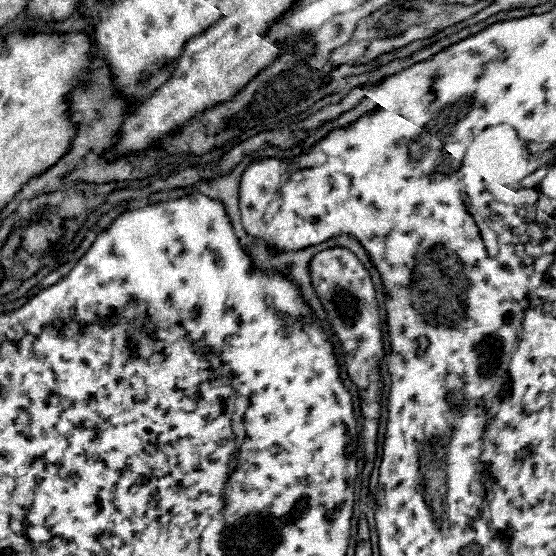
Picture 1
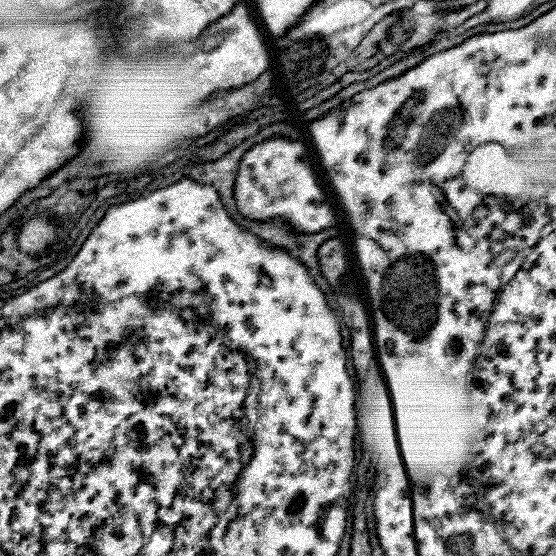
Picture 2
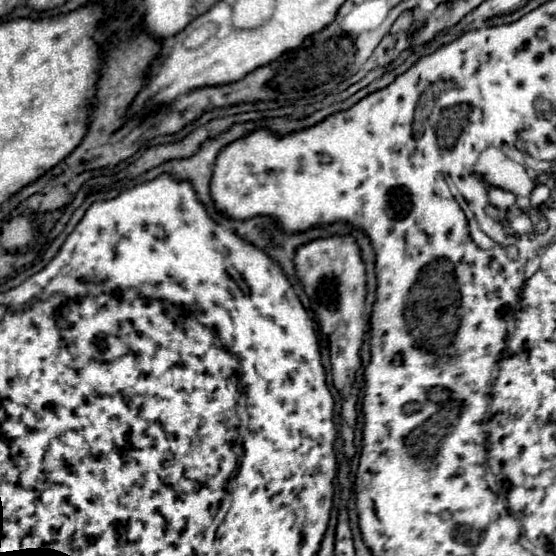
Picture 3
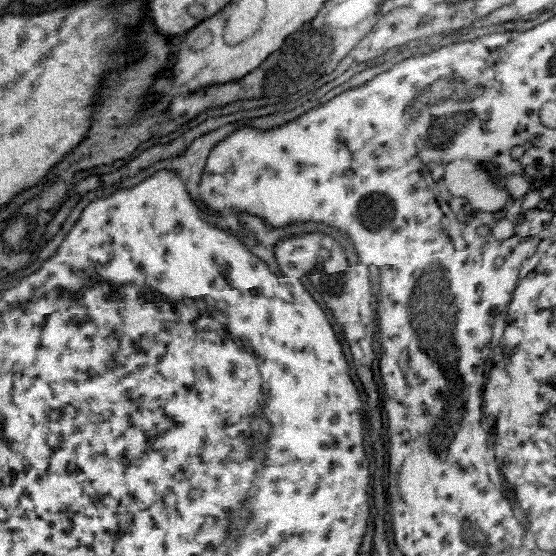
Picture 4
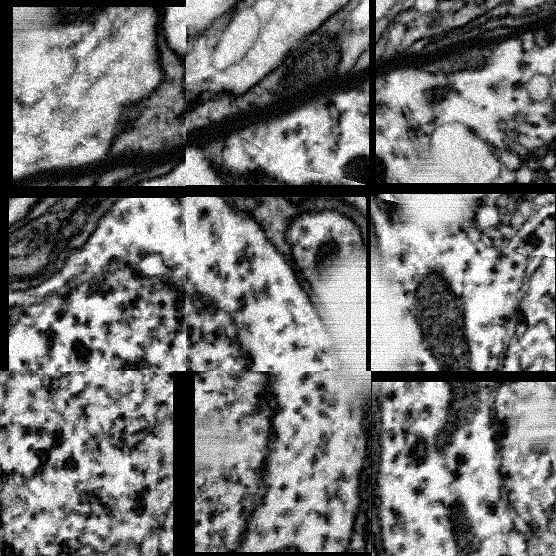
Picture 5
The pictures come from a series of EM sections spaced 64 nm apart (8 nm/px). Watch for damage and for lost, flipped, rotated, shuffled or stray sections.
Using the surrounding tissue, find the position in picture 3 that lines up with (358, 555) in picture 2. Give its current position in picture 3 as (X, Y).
(342, 552)

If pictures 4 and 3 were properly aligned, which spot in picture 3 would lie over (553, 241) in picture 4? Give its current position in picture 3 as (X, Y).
(551, 243)

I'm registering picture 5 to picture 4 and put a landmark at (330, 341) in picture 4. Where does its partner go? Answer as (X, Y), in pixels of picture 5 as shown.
(322, 337)

